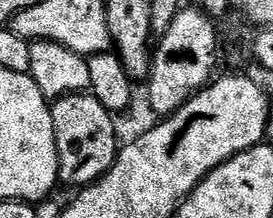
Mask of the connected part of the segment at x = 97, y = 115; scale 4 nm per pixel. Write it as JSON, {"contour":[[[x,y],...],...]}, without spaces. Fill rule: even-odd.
{"contour":[[[90,92],[63,94],[51,103],[54,136],[58,152],[59,181],[68,186],[83,188],[92,185],[108,173],[116,163],[118,141],[113,115]]]}

